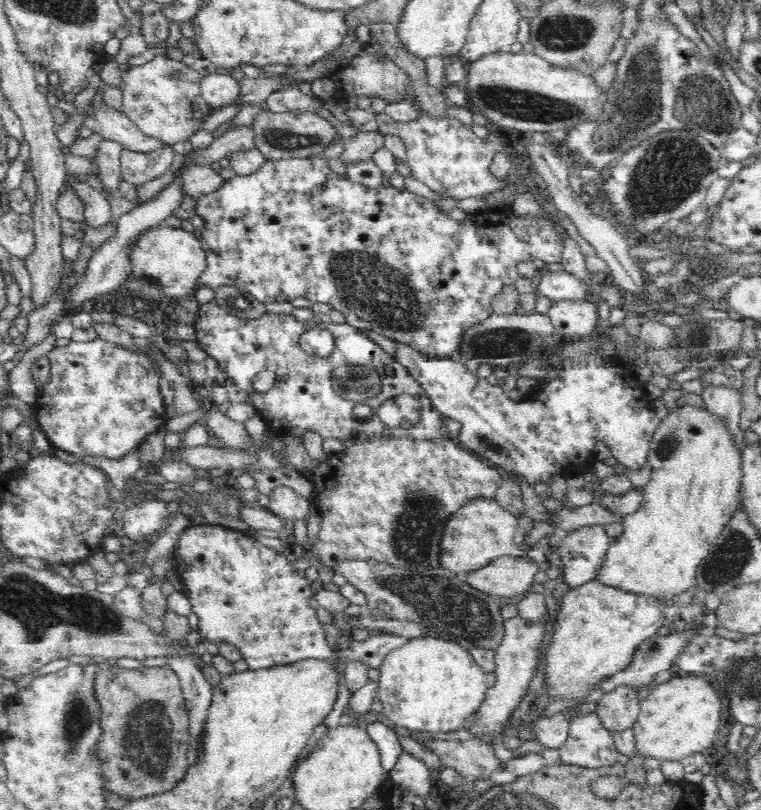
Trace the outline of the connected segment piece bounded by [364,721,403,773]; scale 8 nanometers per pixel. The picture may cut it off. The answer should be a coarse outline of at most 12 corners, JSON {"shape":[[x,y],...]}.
{"shape":[[378,721],[364,726],[380,748],[390,773],[402,762],[396,731]]}

